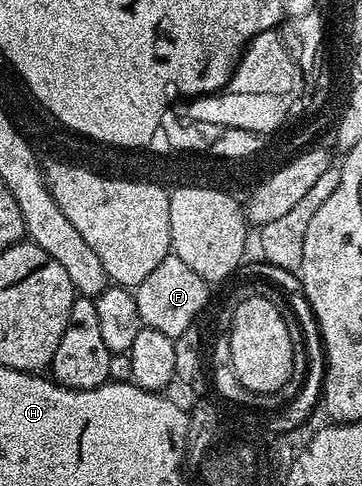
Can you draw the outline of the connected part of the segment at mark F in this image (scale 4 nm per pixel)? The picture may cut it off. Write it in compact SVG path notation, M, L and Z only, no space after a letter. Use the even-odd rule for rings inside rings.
M169 256L142 280L140 285L135 287L134 293L138 304L138 316L141 323L149 330L157 330L165 334L167 338L174 339L181 332L193 329L196 317L204 310L208 302L209 283L194 272L194 268L178 257Z

